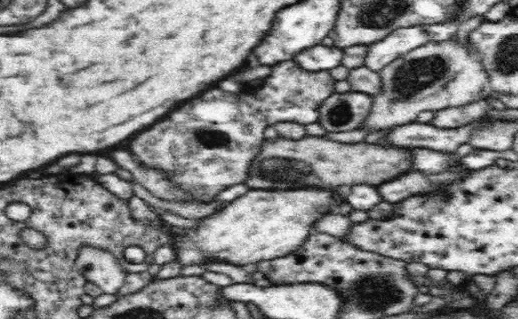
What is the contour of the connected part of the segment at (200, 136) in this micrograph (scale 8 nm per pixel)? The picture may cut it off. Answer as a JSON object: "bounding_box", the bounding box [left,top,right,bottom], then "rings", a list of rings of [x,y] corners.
{"bounding_box":[129,59,333,203],"rings":[[[291,59],[275,64],[263,86],[253,94],[233,96],[213,88],[187,100],[161,122],[139,132],[129,142],[129,152],[147,169],[159,169],[173,187],[193,200],[210,203],[221,190],[245,183],[268,126],[278,122],[317,123],[317,106],[333,92],[329,72],[305,72]]]}

